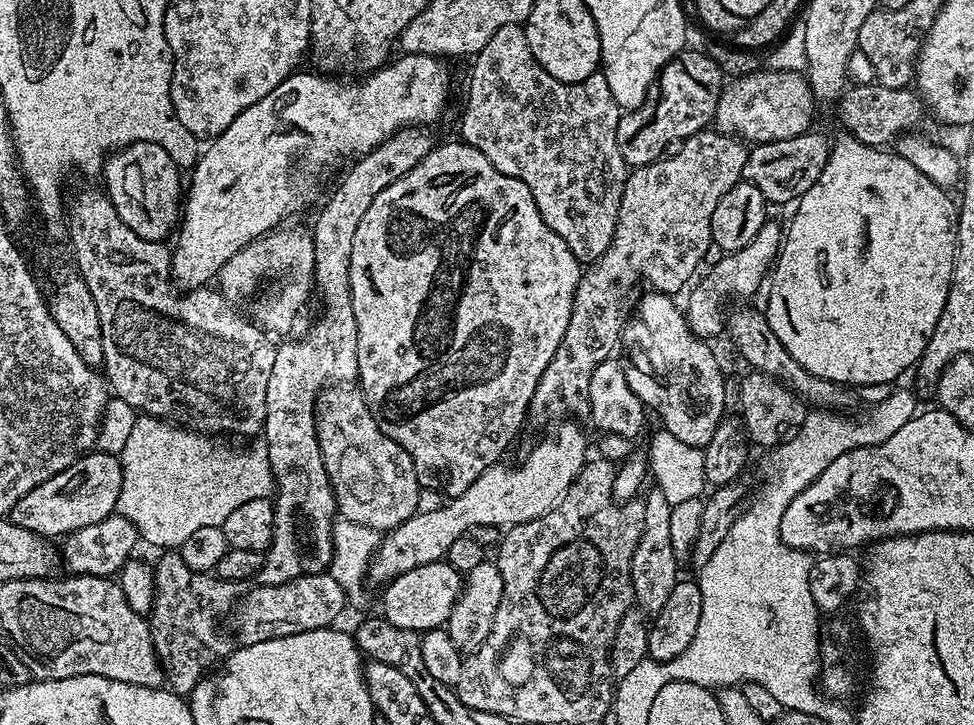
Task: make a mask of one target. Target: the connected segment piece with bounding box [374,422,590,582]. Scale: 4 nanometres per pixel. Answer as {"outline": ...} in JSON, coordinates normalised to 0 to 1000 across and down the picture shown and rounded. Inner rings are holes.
{"outline":[[[571,582],[565,593],[542,625],[538,629],[535,640],[517,640],[510,637],[504,640],[496,654],[489,661],[474,681],[463,686],[450,703],[441,703],[439,708],[426,706],[417,720],[403,728],[391,743],[386,756],[384,768],[384,789],[391,794],[394,803],[403,800],[407,794],[417,792],[417,786],[425,786],[429,781],[437,781],[447,772],[456,772],[460,766],[462,753],[466,745],[482,738],[483,728],[513,728],[521,730],[527,723],[539,723],[548,714],[556,714],[565,703],[569,703],[581,687],[585,670],[593,659],[593,654],[600,646],[605,633],[604,607],[600,596],[591,582]]]}

